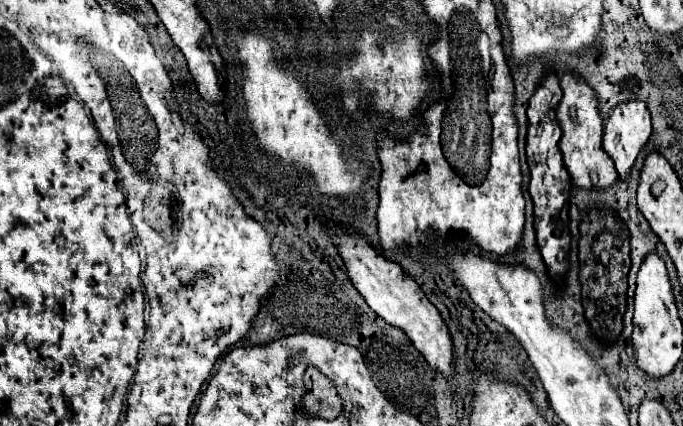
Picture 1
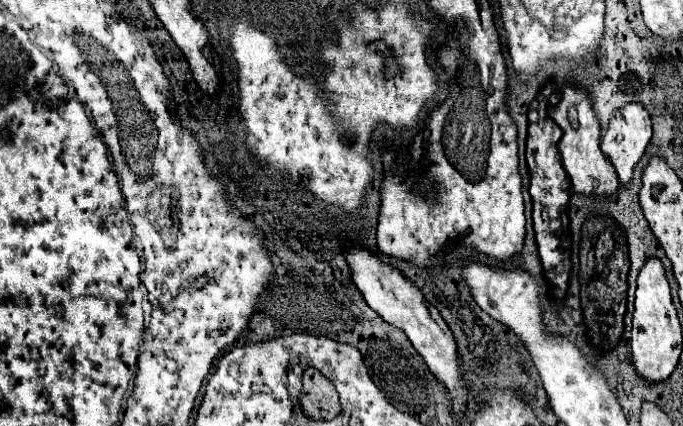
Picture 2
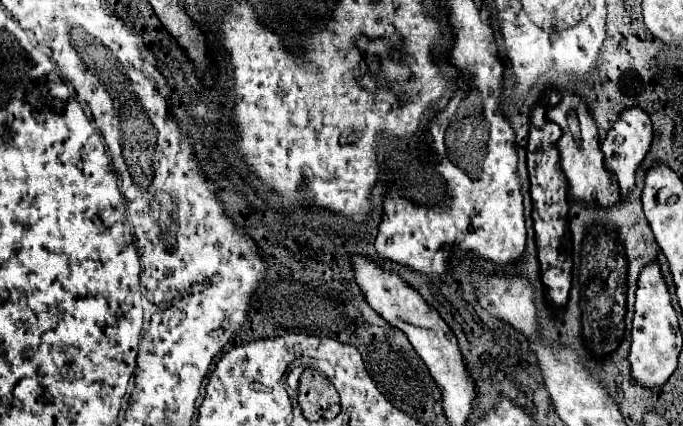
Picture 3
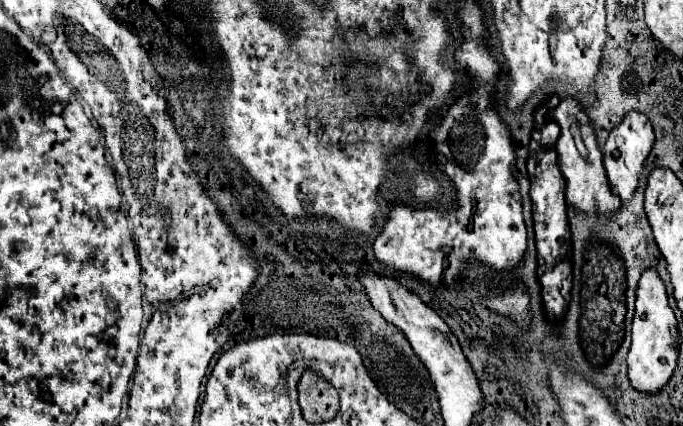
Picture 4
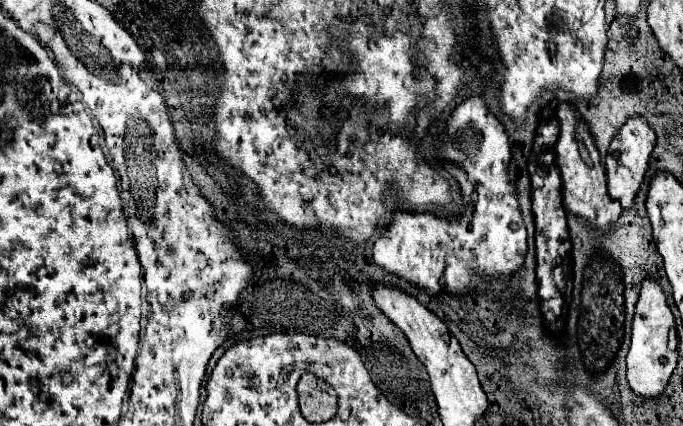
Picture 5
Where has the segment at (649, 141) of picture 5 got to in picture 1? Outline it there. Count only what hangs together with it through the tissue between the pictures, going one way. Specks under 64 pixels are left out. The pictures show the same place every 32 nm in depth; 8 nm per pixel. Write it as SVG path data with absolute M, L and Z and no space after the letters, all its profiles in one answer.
M628 100L608 112L602 148L614 160L618 176L626 178L652 132L650 112L644 100Z

